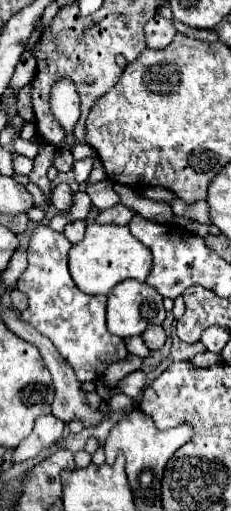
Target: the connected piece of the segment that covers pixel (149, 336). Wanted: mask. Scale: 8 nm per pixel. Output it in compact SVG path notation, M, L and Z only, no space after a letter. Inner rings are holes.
M150 326L150 328L142 334L142 340L144 340L144 344L146 344L150 350L162 348L164 342L166 342L164 328L162 328L162 326Z

